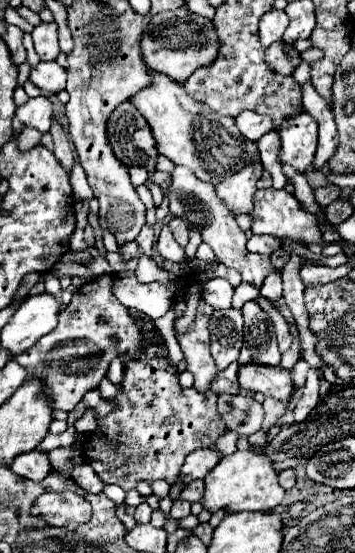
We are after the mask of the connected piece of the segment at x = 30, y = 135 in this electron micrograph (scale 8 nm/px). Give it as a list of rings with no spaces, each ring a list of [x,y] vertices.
[[[23,127],[21,135],[19,135],[19,147],[21,149],[29,149],[29,147],[37,145],[41,141],[41,137],[43,137],[43,133],[37,131],[35,127]]]

